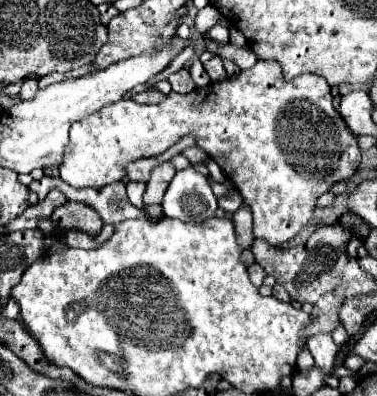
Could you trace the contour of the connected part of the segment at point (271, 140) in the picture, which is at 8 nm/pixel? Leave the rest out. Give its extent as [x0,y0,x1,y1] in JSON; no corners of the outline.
[59,60,359,246]

